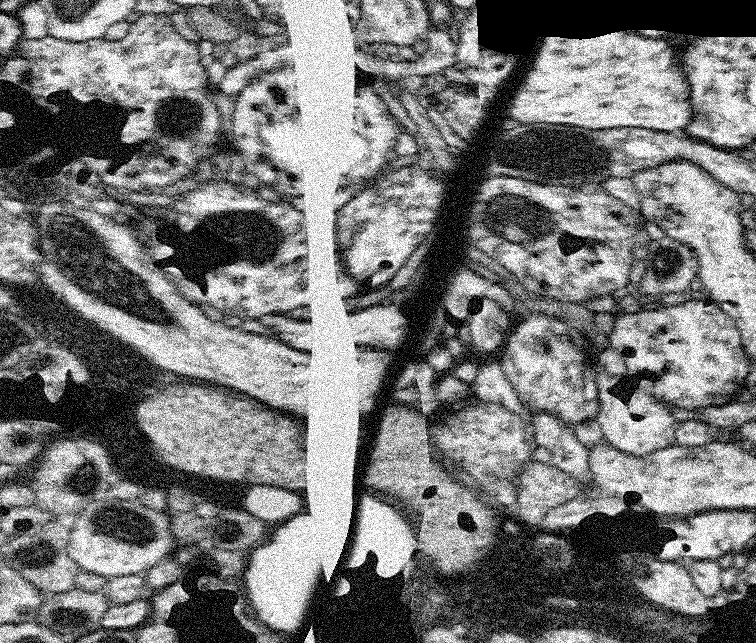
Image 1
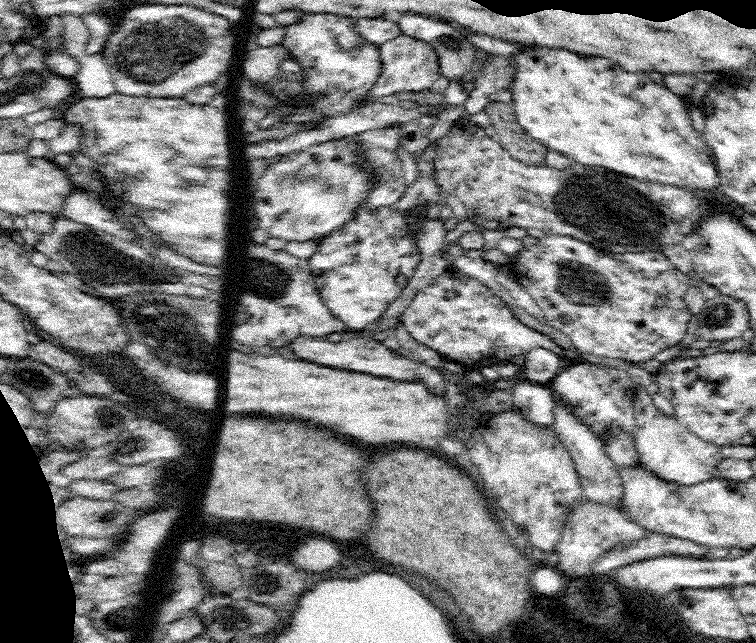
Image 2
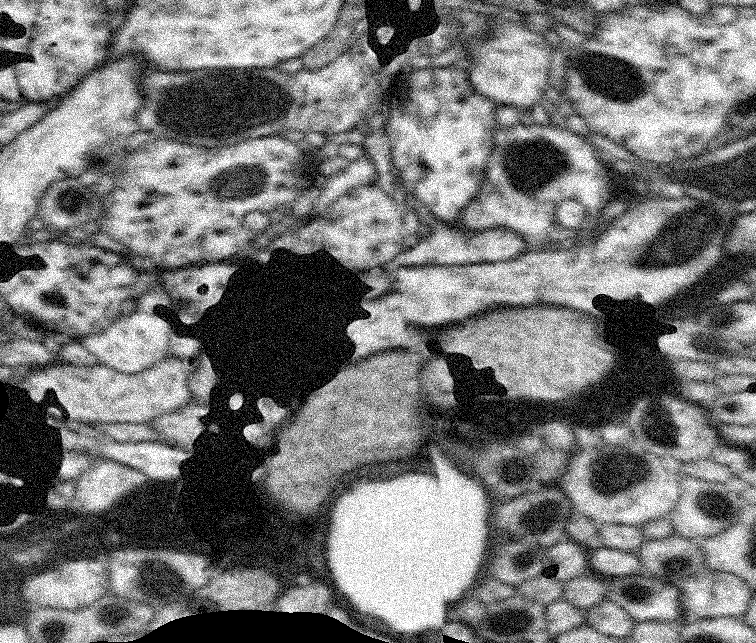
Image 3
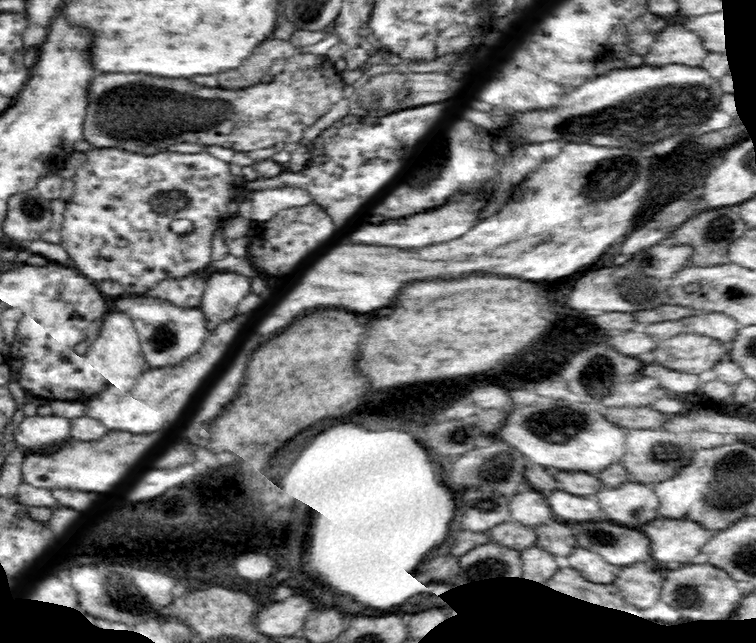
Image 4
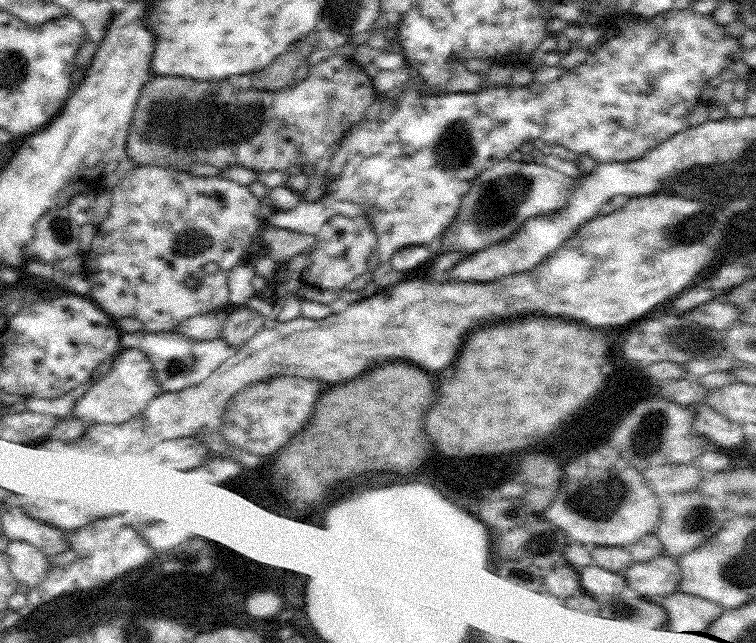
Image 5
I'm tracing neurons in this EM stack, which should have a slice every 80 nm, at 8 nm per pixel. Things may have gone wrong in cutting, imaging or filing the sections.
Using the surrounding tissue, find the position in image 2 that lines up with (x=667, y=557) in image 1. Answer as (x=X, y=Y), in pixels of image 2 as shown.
(x=712, y=588)

